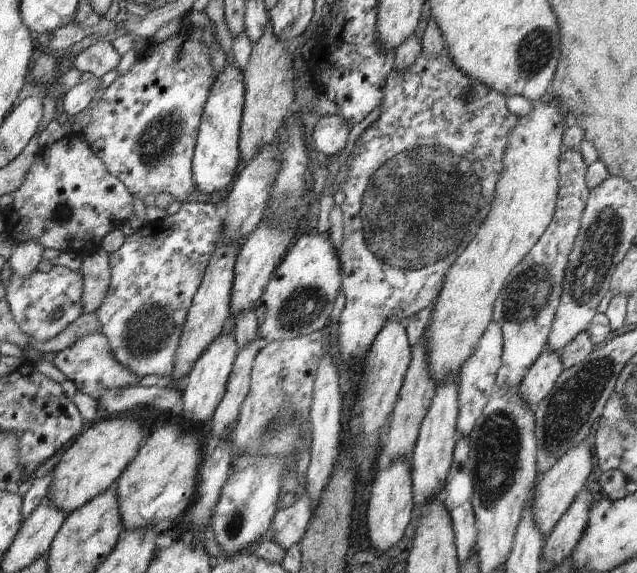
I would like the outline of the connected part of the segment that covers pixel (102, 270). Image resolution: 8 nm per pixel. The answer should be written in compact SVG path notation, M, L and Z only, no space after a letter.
M103 249L83 258L79 272L83 275L82 312L95 313L107 296L111 278L109 253Z

